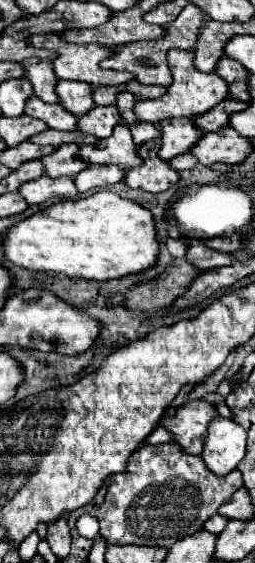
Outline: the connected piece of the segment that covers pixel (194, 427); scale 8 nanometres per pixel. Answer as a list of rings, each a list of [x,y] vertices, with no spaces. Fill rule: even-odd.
[[[193,399],[177,407],[173,419],[165,419],[165,427],[175,435],[175,441],[191,451],[193,455],[201,453],[207,437],[207,427],[213,419],[219,417],[219,411],[213,403],[205,399]]]

